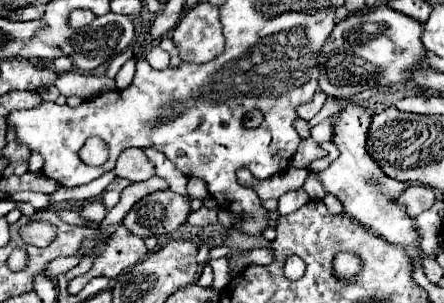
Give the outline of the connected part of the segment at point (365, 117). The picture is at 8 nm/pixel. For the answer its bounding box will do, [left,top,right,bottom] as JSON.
[317,100,421,260]

